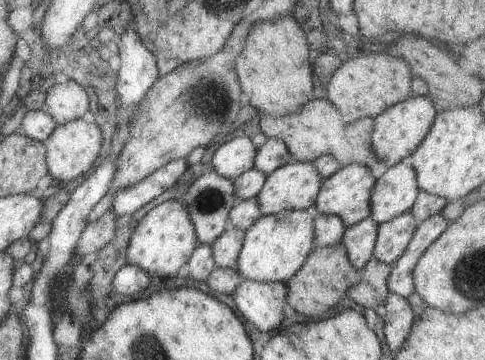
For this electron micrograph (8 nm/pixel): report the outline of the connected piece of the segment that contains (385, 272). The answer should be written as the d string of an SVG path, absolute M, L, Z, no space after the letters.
M341 242L333 246L316 247L301 267L301 270L289 278L286 283L286 302L297 312L313 318L325 316L325 312L336 309L337 304L347 294L363 308L376 309L386 301L390 293L388 278L392 273L392 264L371 259L361 270L357 270L350 263L346 248Z

